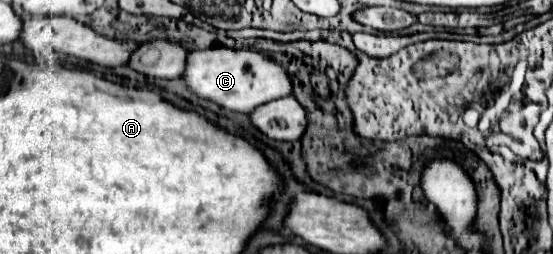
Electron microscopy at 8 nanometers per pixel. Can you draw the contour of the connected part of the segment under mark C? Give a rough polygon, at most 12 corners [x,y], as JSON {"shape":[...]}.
{"shape":[[250,49],[188,53],[196,97],[236,113],[286,97],[284,67]]}

